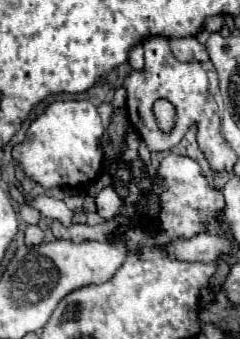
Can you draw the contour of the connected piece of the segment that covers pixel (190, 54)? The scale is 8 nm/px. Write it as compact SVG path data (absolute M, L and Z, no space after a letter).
M193 35L179 37L179 39L169 39L169 47L179 61L181 59L209 59L207 49Z

